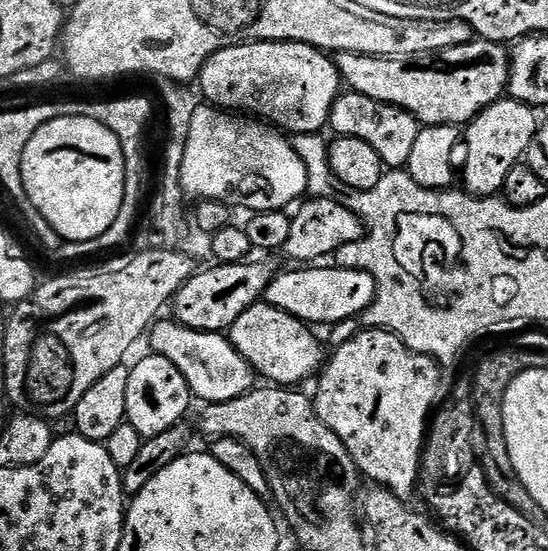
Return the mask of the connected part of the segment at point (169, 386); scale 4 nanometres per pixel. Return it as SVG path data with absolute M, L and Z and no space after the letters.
M145 354L145 359L140 359L136 364L131 364L126 381L126 421L138 429L142 438L152 439L158 433L166 433L166 429L175 427L177 423L185 418L184 414L188 411L188 406L194 403L194 396L186 377L178 373L178 369L166 357L161 355Z

